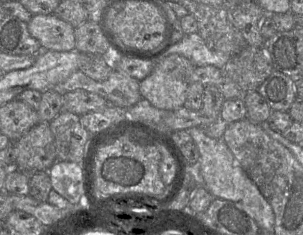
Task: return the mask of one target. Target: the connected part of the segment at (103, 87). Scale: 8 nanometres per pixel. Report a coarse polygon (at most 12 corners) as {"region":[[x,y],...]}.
{"region":[[77,70],[58,85],[100,95],[130,108],[142,98],[139,81],[118,70],[95,81]]}

